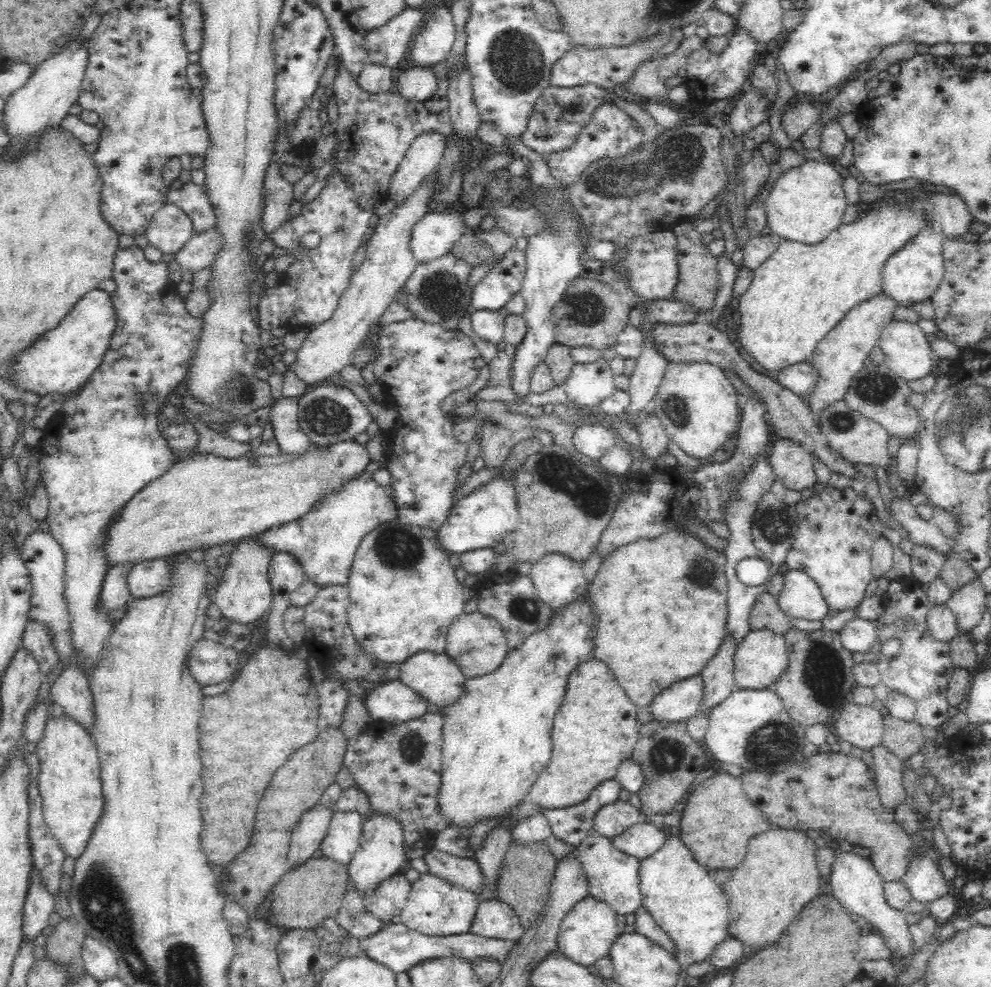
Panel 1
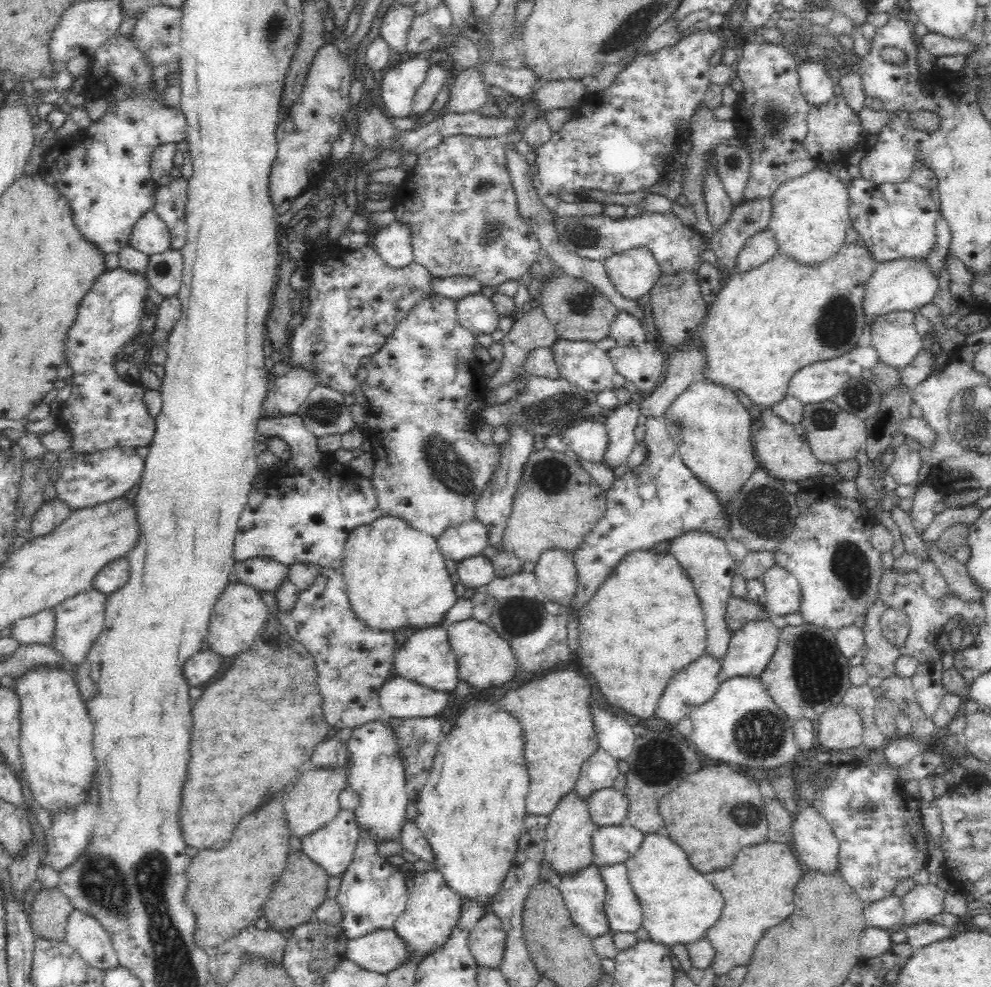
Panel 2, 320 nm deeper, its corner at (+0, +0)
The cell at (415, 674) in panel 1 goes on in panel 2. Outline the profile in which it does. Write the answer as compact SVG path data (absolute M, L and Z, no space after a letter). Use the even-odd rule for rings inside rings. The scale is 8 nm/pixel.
M445 625L428 626L413 630L404 643L397 648L394 655L393 668L396 674L416 681L422 686L427 686L440 692L454 691L458 684L457 658Z

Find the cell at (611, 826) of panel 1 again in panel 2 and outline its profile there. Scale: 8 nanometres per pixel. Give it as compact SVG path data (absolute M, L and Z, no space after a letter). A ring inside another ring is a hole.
M603 788L592 793L585 801L589 815L598 827L614 826L626 821L628 799L623 790Z

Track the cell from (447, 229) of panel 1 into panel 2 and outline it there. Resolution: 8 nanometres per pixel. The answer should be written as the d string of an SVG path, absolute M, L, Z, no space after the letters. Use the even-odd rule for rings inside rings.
M393 221L374 233L374 250L390 268L404 268L412 263L410 227Z

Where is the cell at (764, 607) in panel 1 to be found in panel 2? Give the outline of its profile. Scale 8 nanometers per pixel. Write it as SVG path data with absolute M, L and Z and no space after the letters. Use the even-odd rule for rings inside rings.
M735 593L728 600L726 612L724 612L724 621L726 621L728 631L738 630L748 620L771 619L772 617L759 602L740 598Z

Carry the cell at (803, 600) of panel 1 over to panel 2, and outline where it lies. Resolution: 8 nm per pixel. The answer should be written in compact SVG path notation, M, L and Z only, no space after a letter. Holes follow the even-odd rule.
M774 564L764 570L760 580L765 588L763 606L773 617L798 611L801 594L798 579L794 574Z

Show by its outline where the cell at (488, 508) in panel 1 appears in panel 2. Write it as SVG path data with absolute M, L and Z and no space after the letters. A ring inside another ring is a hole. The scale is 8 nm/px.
M470 519L444 530L437 543L444 560L456 562L480 555L488 546L488 530L478 519Z

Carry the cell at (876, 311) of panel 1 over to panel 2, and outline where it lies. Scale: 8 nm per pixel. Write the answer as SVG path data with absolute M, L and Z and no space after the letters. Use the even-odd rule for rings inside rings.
M914 256L894 258L888 262L877 262L874 272L866 281L863 307L867 326L872 324L872 318L888 314L894 310L915 312L920 306L932 302L940 288L938 274L935 274L926 261L926 257Z

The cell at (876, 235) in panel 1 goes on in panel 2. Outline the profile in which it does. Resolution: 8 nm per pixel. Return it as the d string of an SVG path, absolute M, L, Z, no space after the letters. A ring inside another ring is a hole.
M857 242L856 244L845 244L830 260L825 260L819 265L802 265L794 261L792 257L776 254L760 266L732 275L726 281L726 285L718 292L716 300L707 306L704 319L697 330L685 342L688 345L698 345L704 351L704 355L706 355L706 368L702 370L702 381L718 384L730 392L742 391L754 405L766 408L778 405L787 396L790 379L798 370L815 362L824 362L841 357L843 354L849 353L850 350L856 348L858 339L862 336L862 332L864 332L864 328L867 326L863 307L866 281L874 272L876 265L877 260L872 257L870 251L866 249L864 244Z

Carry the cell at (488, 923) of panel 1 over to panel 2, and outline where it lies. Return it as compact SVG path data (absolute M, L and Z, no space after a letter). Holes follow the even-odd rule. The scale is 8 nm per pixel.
M487 912L476 922L468 938L469 950L478 966L499 968L505 952L506 932L502 921Z

